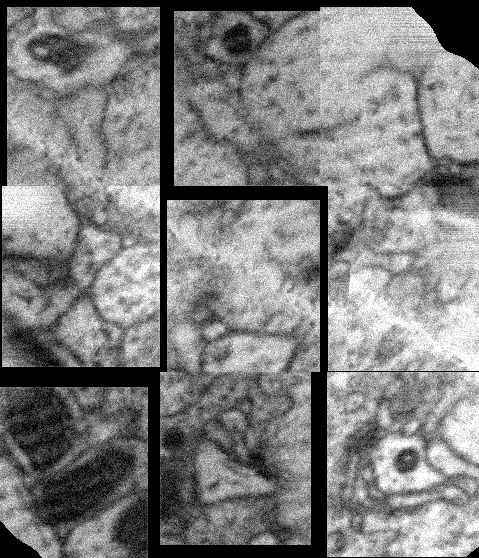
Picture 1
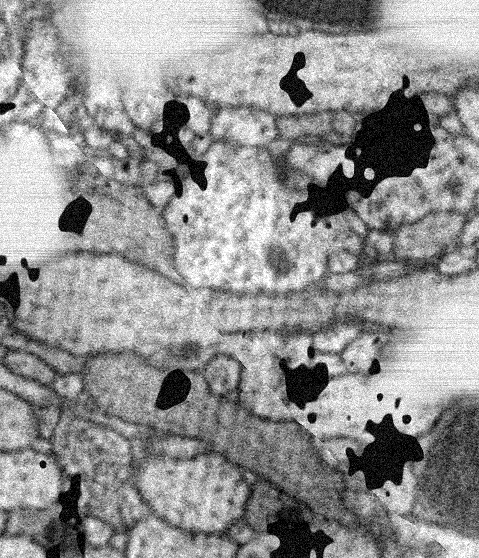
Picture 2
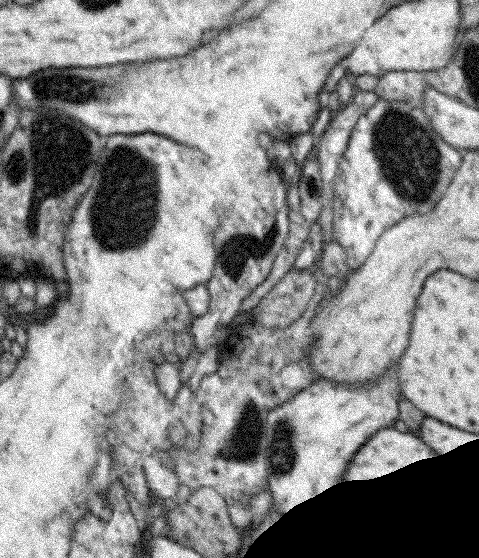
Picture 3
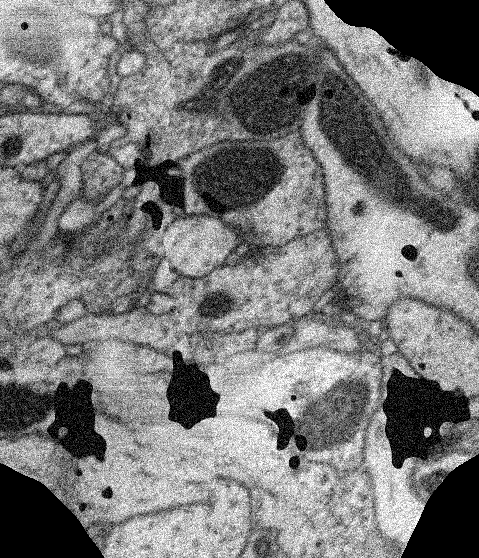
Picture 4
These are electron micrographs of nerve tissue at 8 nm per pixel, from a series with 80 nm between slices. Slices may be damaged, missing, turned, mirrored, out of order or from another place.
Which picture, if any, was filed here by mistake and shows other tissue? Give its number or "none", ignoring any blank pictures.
2

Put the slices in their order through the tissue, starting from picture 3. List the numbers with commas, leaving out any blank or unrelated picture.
3, 4, 1

